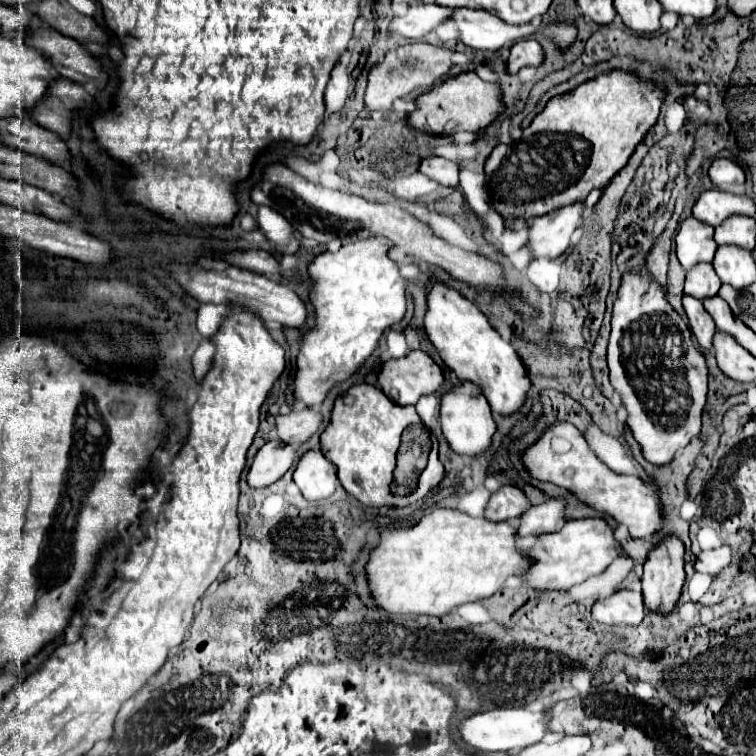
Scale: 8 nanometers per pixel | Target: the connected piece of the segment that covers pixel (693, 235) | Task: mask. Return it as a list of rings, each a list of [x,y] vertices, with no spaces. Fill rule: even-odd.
[[[689,217],[681,223],[675,243],[679,263],[685,271],[695,267],[697,263],[711,263],[717,249],[713,239],[713,227],[697,221],[695,217]]]

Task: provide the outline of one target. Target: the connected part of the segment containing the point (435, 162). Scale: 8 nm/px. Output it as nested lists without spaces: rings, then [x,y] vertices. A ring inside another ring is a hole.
[[[445,157],[423,159],[419,165],[419,171],[445,187],[455,187],[459,183],[459,165]]]

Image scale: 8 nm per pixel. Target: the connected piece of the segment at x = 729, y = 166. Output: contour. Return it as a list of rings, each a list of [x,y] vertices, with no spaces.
[[[715,159],[709,169],[709,179],[715,187],[727,187],[727,185],[741,185],[745,183],[745,173],[739,165],[735,165],[729,159]]]

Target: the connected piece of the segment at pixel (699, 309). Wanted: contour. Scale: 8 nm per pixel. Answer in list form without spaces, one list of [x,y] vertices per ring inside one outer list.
[[[683,295],[683,309],[687,313],[689,329],[695,335],[697,345],[701,349],[713,349],[713,337],[715,337],[717,329],[715,329],[713,319],[709,317],[709,313],[703,309],[703,303],[689,295]]]

